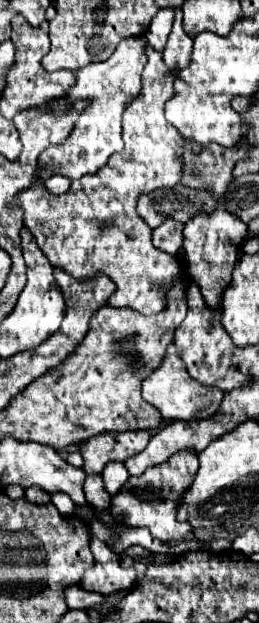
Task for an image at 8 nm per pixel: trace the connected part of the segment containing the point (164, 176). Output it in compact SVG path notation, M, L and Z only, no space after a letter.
M146 45L146 57L148 63L142 73L142 91L140 95L126 107L122 115L122 137L124 137L124 149L110 157L110 161L98 169L94 175L84 175L78 181L72 181L70 191L64 195L52 195L48 193L42 183L34 181L26 191L18 193L18 205L24 209L24 225L32 231L32 235L38 241L38 247L42 253L50 259L52 267L62 269L78 281L92 279L96 273L104 273L112 279L116 285L114 295L108 299L108 305L112 307L130 307L142 315L160 313L166 305L166 291L168 283L172 283L172 277L180 273L178 261L156 249L152 245L152 229L148 223L136 213L136 201L138 195L144 195L146 191L160 189L164 185L176 185L182 177L182 137L178 129L174 129L164 119L164 103L174 95L174 71L166 67L162 53L154 51L150 45Z

